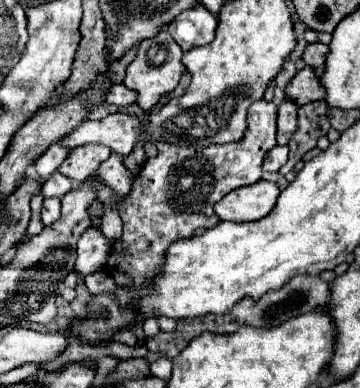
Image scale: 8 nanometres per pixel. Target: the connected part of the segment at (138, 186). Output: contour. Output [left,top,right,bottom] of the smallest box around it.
[106,101,276,287]

